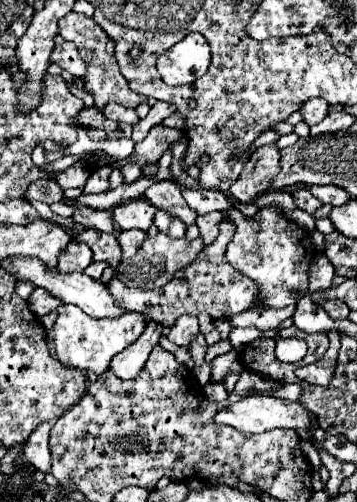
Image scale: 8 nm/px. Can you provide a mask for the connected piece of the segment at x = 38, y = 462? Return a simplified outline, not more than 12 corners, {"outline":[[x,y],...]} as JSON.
{"outline":[[52,421],[38,425],[18,463],[50,473],[48,439]]}

